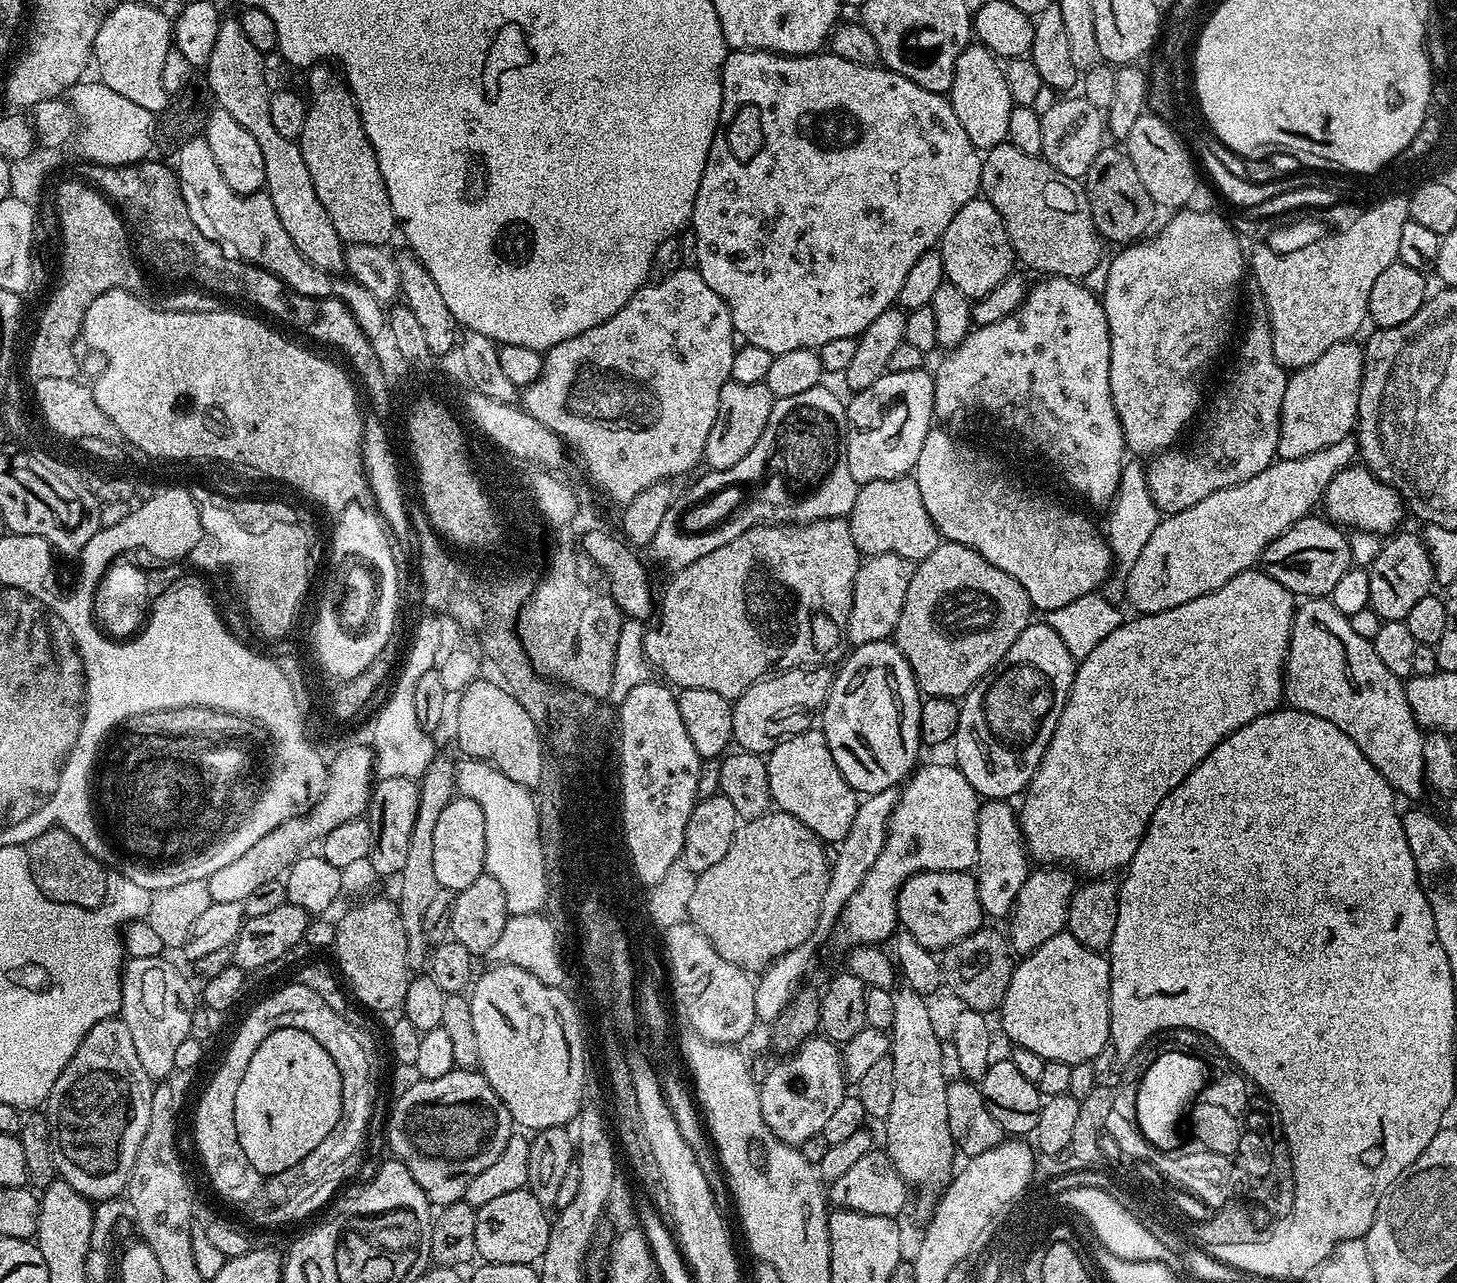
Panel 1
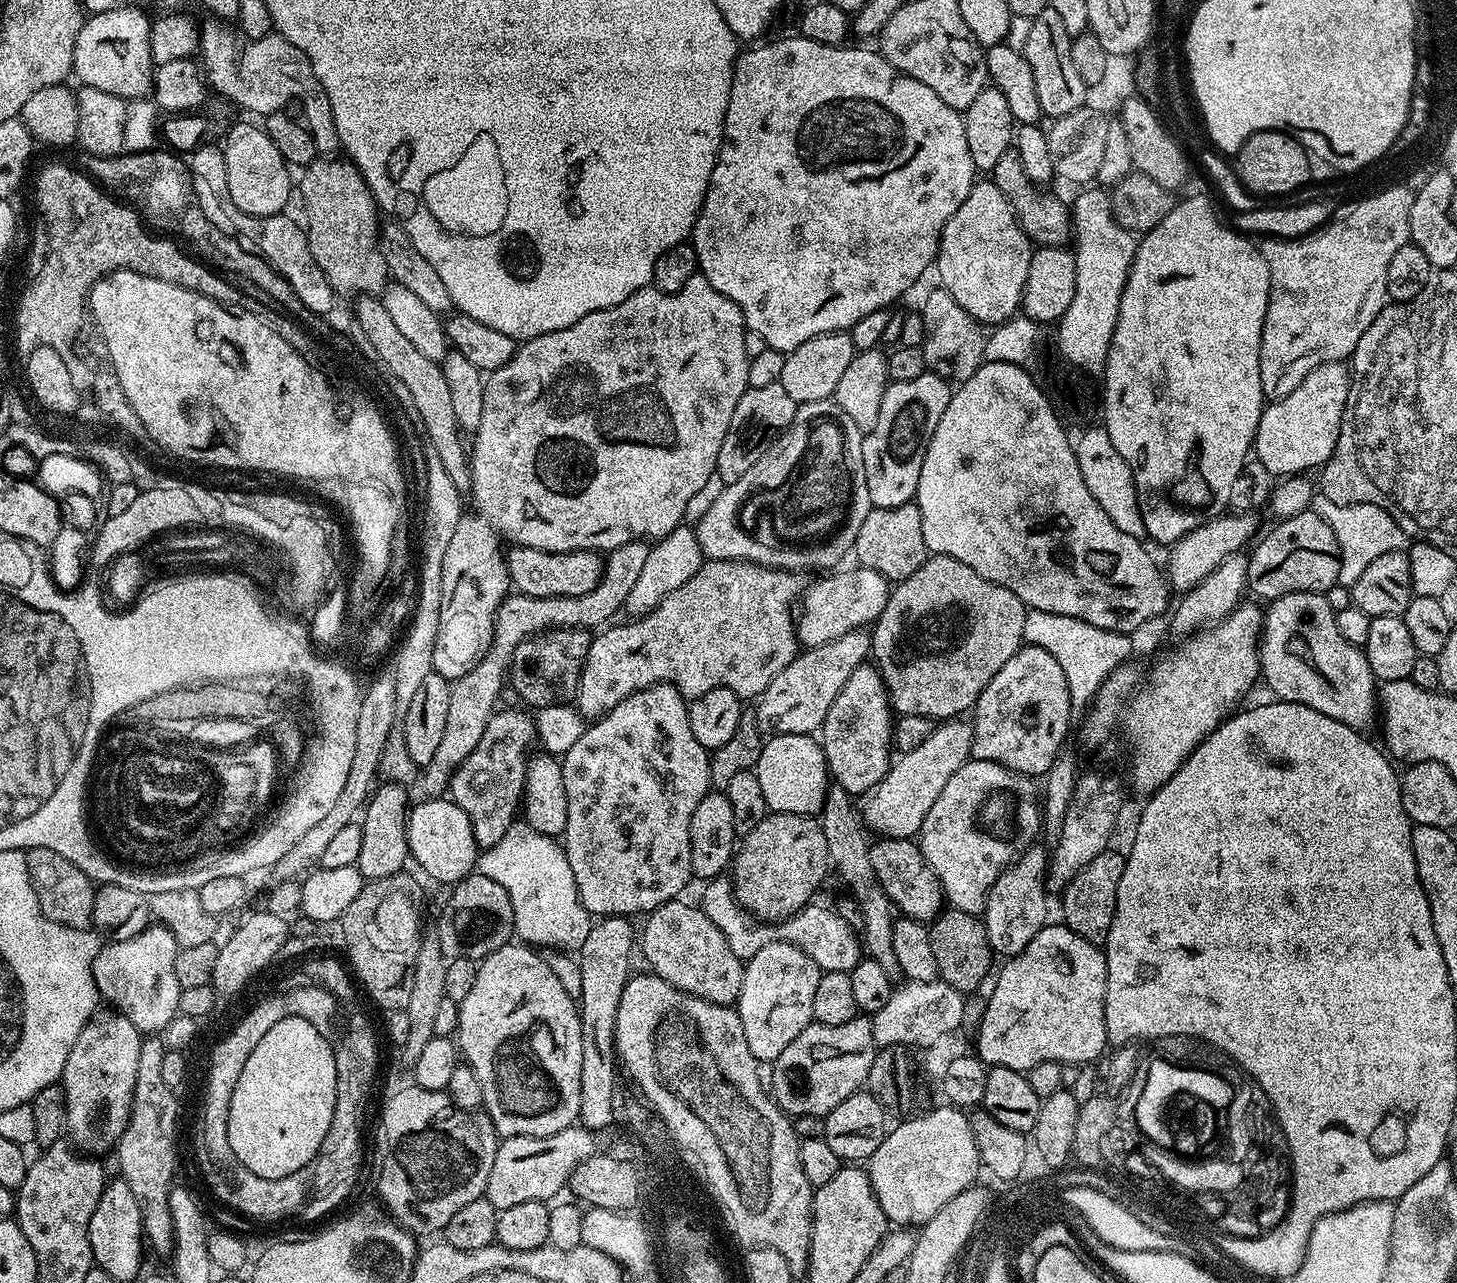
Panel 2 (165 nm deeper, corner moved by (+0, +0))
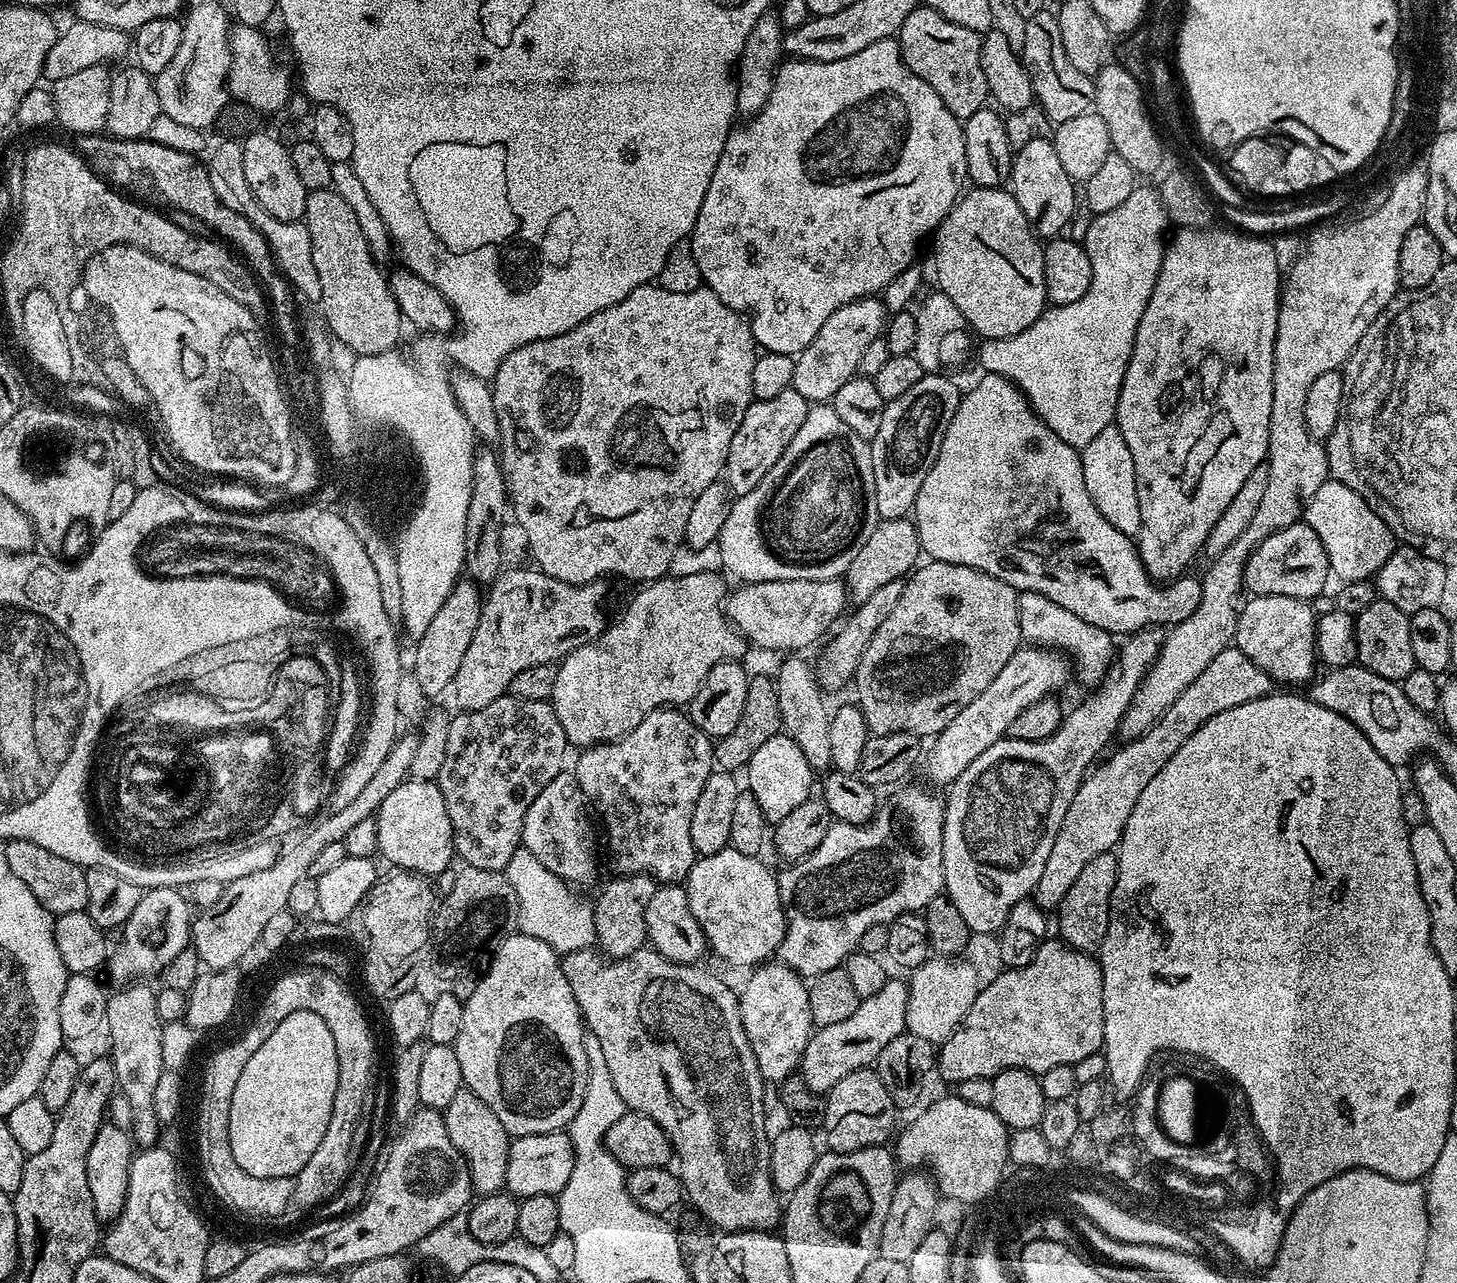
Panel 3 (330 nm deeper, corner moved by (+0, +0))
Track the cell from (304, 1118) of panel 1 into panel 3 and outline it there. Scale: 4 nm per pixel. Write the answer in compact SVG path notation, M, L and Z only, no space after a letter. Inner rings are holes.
M298 1010L289 1016L281 1015L278 1026L274 1029L274 1034L250 1054L250 1062L246 1062L246 1067L242 1069L242 1074L238 1077L238 1084L231 1090L231 1099L229 1102L229 1146L233 1151L234 1160L238 1166L252 1175L254 1178L286 1178L287 1176L296 1178L302 1168L309 1162L311 1154L317 1149L326 1131L326 1126L330 1126L331 1111L334 1105L334 1092L338 1083L338 1059L335 1054L334 1039L330 1034L330 1027L323 1022L322 1018L312 1014L307 1010Z

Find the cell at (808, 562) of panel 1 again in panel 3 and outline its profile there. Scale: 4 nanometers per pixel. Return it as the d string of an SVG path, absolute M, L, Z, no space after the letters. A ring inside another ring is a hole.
M714 572L702 574L671 574L645 583L644 588L624 608L624 613L616 621L609 623L598 638L578 646L563 660L559 661L554 678L550 703L569 745L573 749L583 750L596 744L608 744L625 736L646 714L661 706L680 706L691 700L700 688L706 674L722 659L720 648L716 644L728 643L727 659L739 661L746 649L746 641L724 614L726 587L721 577ZM684 644L712 644L708 653L691 652Z

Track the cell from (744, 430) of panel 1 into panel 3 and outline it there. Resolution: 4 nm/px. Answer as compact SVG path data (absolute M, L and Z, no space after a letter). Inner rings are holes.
M787 388L775 398L765 400L753 399L752 405L742 418L742 426L738 426L738 434L734 434L734 442L730 442L728 461L724 464L723 479L733 497L745 496L770 474L770 466L782 458L782 450L790 446L790 438L798 434L802 422L806 422L810 402L798 394L798 390Z

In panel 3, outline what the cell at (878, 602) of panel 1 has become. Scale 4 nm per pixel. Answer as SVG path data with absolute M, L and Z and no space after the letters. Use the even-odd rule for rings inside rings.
M839 579L767 580L753 584L744 582L739 587L737 592L729 591L724 602L724 614L728 617L729 624L735 627L749 645L757 644L760 648L769 648L772 652L780 652L779 654L800 654L805 651L803 648L810 647L815 640L823 641L824 631L845 615L844 603L849 603L850 600L845 585Z

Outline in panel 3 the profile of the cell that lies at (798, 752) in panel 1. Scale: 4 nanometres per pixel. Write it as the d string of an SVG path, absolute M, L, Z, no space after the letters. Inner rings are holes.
M778 735L770 738L770 742L764 743L754 758L750 758L746 769L748 775L747 791L758 798L758 806L762 809L762 814L768 819L769 825L776 825L786 814L798 810L802 802L806 802L814 792L814 773L810 762L806 762L806 757L802 755L802 750L798 750L798 742L794 742L786 735Z

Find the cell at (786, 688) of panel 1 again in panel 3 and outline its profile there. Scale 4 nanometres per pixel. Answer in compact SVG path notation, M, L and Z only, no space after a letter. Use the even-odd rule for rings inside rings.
M904 580L886 582L886 586L881 586L875 594L870 594L870 598L859 601L855 605L856 609L853 612L851 609L847 613L846 619L839 625L839 628L841 627L840 633L832 641L829 639L823 645L823 647L825 646L824 653L821 654L820 661L815 661L814 673L816 675L816 683L825 693L836 692L839 688L846 687L847 684L849 687L850 681L855 677L856 667L870 642L870 638L874 638L874 634L878 634L878 626L882 626L882 622L886 622L886 617L894 610L894 605L898 603L898 598L902 598L904 586Z

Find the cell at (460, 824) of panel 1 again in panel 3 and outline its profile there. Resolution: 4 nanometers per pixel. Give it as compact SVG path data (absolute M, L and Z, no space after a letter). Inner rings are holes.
M411 778L405 780L386 797L386 802L382 802L374 819L378 852L392 863L389 865L435 878L453 863L452 827L439 783Z

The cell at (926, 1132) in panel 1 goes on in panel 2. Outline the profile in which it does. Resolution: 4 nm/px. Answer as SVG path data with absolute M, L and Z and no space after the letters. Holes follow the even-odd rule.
M829 783L826 802L818 814L820 829L822 834L826 834L826 846L828 847L828 858L833 869L840 871L842 879L848 883L850 891L856 895L856 900L860 903L860 920L864 923L862 928L862 948L865 953L896 978L900 976L898 958L894 954L894 909L891 900L882 890L878 878L874 874L874 866L870 866L870 854L868 845L870 843L866 833L864 817L852 805L853 793L846 791L840 784Z

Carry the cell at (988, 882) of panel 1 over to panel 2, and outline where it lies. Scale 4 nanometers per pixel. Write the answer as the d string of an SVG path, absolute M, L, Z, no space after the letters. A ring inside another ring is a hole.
M1047 847L1028 848L1016 857L994 882L982 913L984 928L988 932L988 945L993 953L1000 955L1001 952L1001 957L1004 958L1018 955L1022 950L1026 950L1026 946L1030 946L1034 934L1038 934L1038 930L1042 930L1044 925L1049 923L1050 892L1046 887L1049 859L1050 852Z

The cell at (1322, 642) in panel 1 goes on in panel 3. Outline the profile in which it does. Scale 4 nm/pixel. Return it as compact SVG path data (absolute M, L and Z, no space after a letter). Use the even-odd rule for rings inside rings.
M1252 596L1243 601L1236 617L1236 639L1234 647L1242 650L1258 670L1270 674L1277 685L1307 685L1317 675L1316 622L1307 600L1285 596Z

